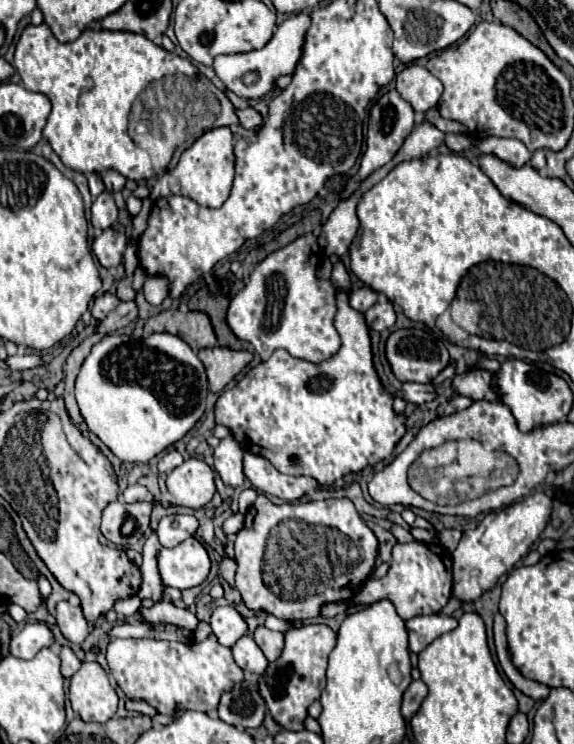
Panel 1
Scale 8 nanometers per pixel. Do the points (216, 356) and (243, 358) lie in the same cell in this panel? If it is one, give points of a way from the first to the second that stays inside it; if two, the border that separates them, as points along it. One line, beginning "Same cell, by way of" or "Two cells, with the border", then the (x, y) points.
Same cell, by way of (228, 362)

